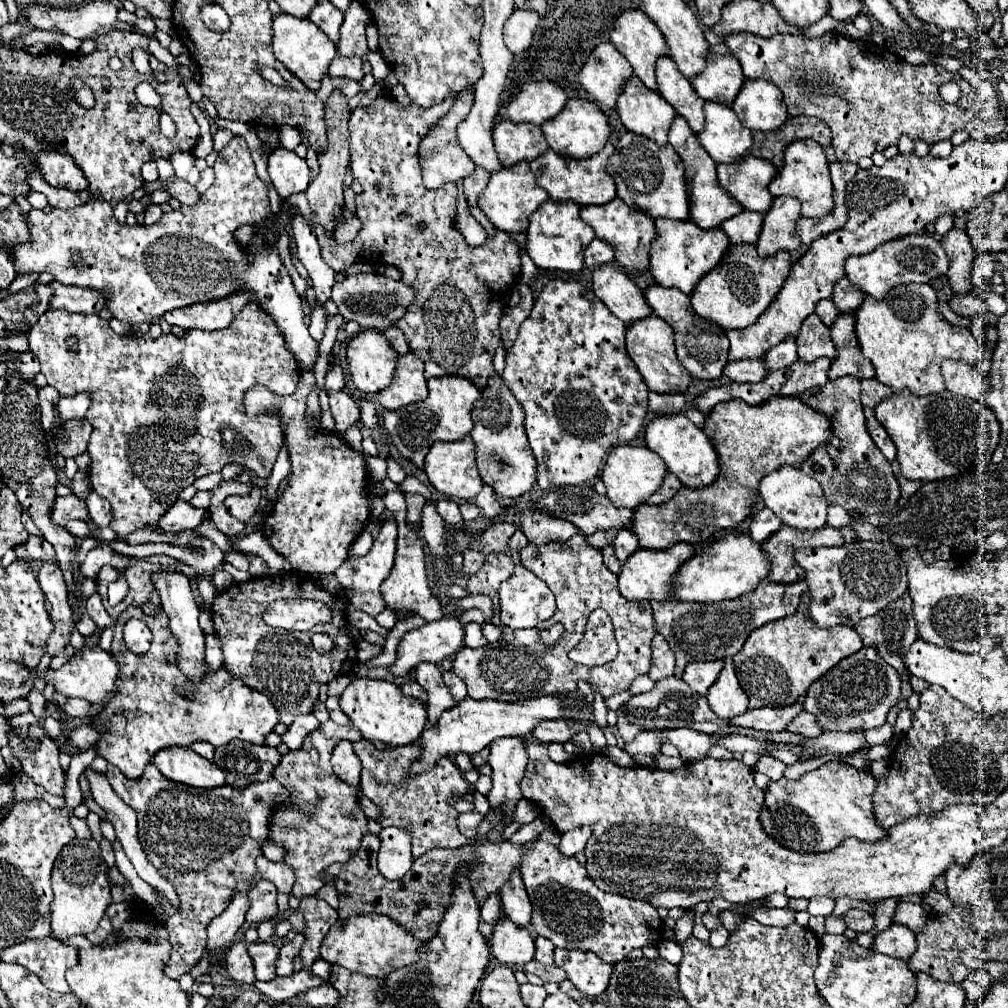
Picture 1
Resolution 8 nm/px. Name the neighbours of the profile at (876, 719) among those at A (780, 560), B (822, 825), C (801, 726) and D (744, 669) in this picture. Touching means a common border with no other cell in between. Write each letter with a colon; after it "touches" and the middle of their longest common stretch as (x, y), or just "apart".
A: apart
B: apart
C: touches (815, 718)
D: touches (829, 669)

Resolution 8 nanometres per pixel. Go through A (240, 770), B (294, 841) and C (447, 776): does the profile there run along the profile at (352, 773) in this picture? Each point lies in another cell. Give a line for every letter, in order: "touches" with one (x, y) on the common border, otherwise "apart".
A: apart
B: touches (346, 781)
C: touches (360, 763)

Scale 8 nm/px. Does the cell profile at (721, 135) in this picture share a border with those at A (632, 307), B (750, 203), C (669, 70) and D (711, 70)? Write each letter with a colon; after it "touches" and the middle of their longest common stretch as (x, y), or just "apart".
A: apart
B: touches (734, 162)
C: touches (704, 118)
D: touches (718, 102)

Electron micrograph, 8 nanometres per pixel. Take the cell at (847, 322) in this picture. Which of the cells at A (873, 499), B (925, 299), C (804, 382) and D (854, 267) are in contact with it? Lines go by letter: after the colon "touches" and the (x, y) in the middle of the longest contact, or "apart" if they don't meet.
A: touches (846, 376)
B: touches (859, 346)
C: touches (828, 370)
D: apart

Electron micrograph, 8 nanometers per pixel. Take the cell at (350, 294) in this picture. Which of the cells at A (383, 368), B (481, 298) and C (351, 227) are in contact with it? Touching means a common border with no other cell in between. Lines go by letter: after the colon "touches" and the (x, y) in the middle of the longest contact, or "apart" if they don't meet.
A: touches (373, 328)
B: touches (413, 301)
C: apart

